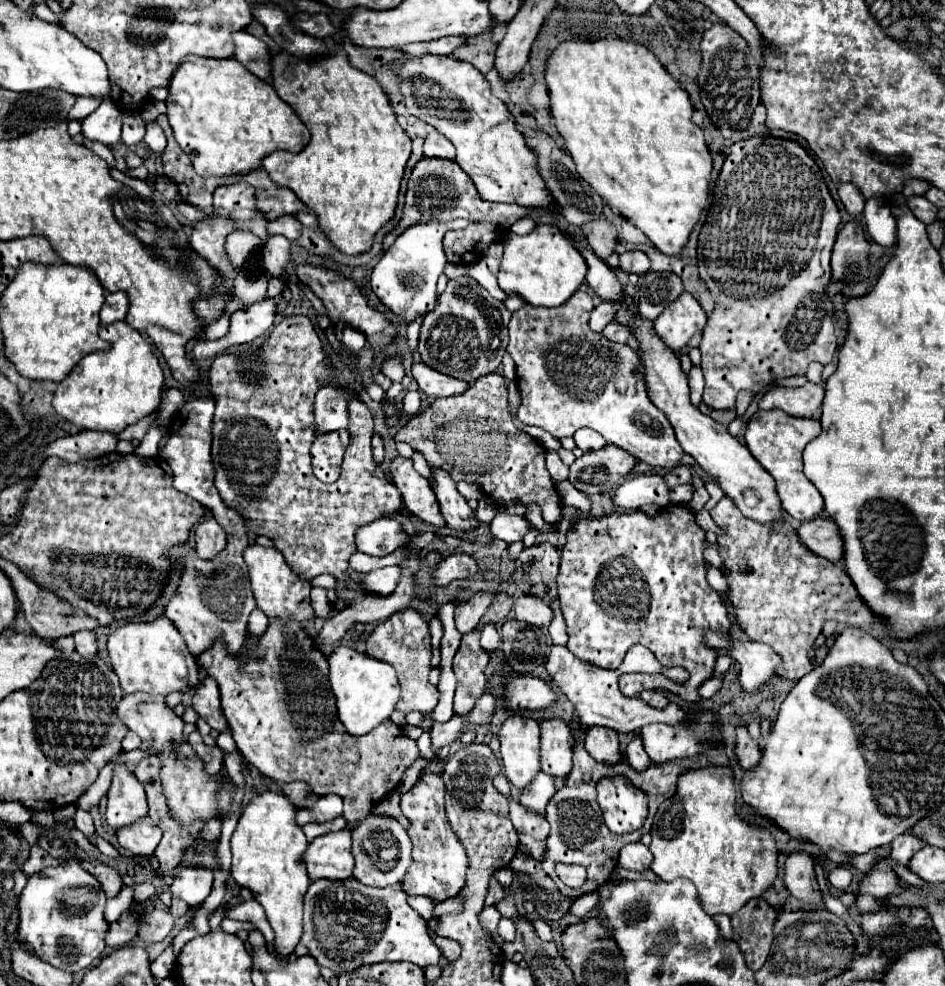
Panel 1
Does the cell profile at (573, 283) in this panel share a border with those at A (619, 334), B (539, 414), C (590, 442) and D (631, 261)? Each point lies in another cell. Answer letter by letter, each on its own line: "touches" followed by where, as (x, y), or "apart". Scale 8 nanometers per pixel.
A: apart
B: touches (552, 306)
C: apart
D: apart

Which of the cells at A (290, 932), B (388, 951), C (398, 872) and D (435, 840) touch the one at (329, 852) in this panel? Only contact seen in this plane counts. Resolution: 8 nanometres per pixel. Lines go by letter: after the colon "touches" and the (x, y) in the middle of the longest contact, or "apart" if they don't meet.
A: touches (306, 862)
B: touches (332, 879)
C: touches (352, 853)
D: apart

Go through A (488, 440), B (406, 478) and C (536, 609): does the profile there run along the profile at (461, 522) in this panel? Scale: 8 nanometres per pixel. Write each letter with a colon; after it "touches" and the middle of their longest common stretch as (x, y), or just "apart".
A: touches (451, 476)
B: touches (438, 504)
C: apart

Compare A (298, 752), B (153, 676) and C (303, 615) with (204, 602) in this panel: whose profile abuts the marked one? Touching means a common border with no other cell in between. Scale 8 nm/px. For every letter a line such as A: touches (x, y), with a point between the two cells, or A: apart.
A: touches (226, 645)
B: touches (180, 635)
C: touches (248, 576)

